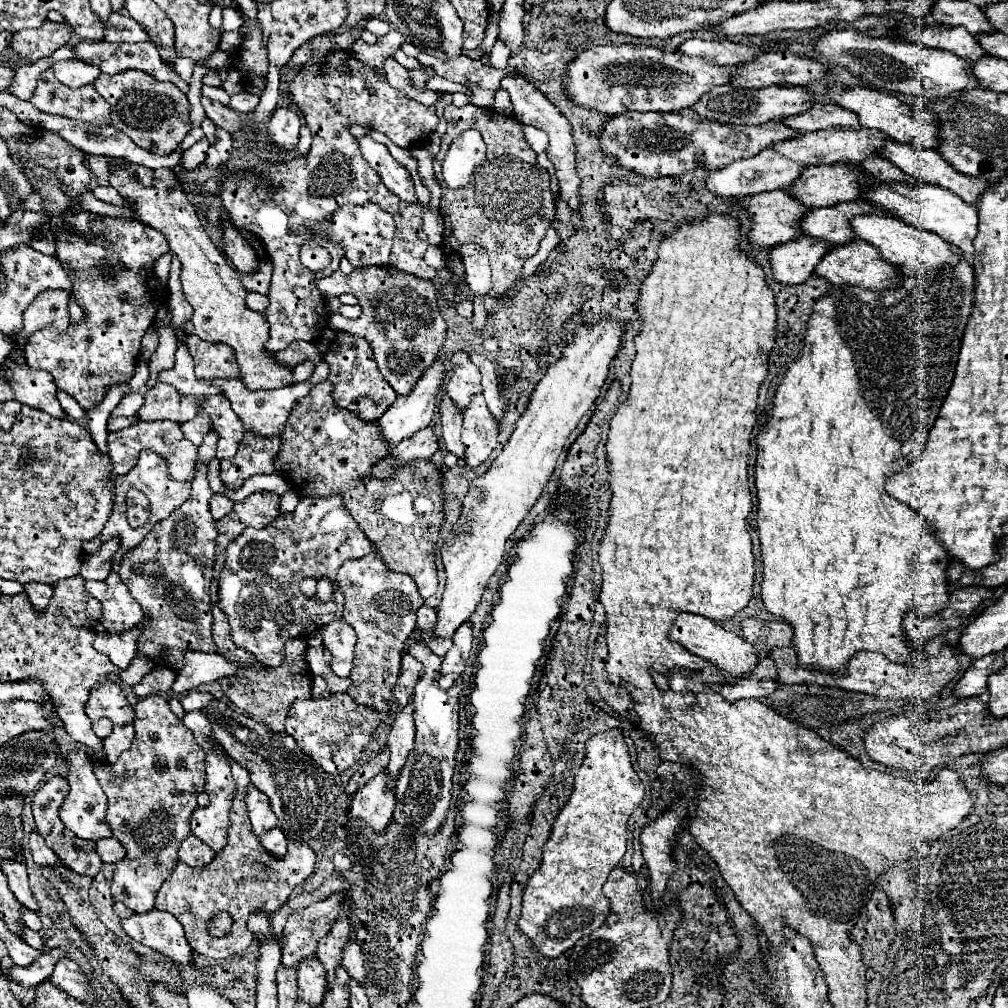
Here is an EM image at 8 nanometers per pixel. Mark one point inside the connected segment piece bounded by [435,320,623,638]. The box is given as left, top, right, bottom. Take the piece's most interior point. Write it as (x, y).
(474, 549)

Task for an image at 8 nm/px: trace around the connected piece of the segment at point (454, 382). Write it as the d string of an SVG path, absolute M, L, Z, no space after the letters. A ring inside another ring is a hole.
M457 350L449 356L449 370L451 372L445 384L445 392L451 396L459 410L465 410L471 396L481 392L481 374L463 350Z

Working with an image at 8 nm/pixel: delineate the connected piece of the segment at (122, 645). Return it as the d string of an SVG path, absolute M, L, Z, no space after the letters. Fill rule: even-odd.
M137 626L135 630L131 632L125 632L125 634L111 634L109 638L97 634L95 638L95 648L103 654L109 656L109 660L119 666L119 668L127 668L129 662L135 658L137 654L137 640L139 636L143 634L145 628Z

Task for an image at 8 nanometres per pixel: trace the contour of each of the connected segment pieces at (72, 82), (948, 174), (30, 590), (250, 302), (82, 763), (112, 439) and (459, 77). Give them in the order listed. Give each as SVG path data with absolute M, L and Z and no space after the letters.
M81 60L57 62L53 66L53 72L55 72L55 78L69 88L81 88L85 84L93 84L95 78L101 74L99 68L95 68L91 64L85 64Z
M891 138L885 140L883 148L881 148L881 154L877 154L879 158L885 158L889 160L891 164L895 164L901 172L905 172L907 176L919 180L919 182L925 182L925 184L937 184L937 186L943 186L947 190L951 190L953 194L957 194L961 200L965 200L967 204L975 204L977 202L977 196L989 186L983 178L971 178L971 176L965 176L961 172L957 172L951 164L947 164L941 154L937 150L919 150L915 148L913 144L901 144L901 142L895 142Z
M27 582L27 584L23 584L23 588L25 588L31 604L35 606L35 610L45 610L47 608L47 604L53 596L51 586L39 584L39 582Z
M247 292L245 304L247 304L249 310L263 312L263 310L269 306L269 300L267 300L267 296L263 296L263 294L259 294L259 292Z
M75 748L69 752L69 762L71 762L71 768L69 768L69 774L67 774L67 782L69 782L69 794L59 810L59 816L61 816L61 822L79 838L85 838L85 840L101 840L101 838L109 838L111 836L111 830L109 826L105 824L105 810L107 810L107 796L105 792L101 790L101 784L99 780L95 780L95 774L91 770L91 758L87 756L87 752Z
M157 420L157 422L137 422L129 428L117 430L117 432L109 432L109 456L113 462L113 472L115 474L127 474L139 458L139 452L151 448L155 450L159 456L167 458L169 462L169 474L175 480L191 480L191 472L193 466L197 464L197 446L193 446L183 432L179 430L179 424L171 422L171 420Z
M419 54L417 60L425 66L431 66L435 70L435 74L439 74L445 80L453 80L453 82L461 82L461 84L477 84L485 90L499 90L500 80L503 76L511 74L511 70L495 69L483 66L479 60L473 60L465 54L453 58L453 60L443 60L439 62L435 56L431 54Z

